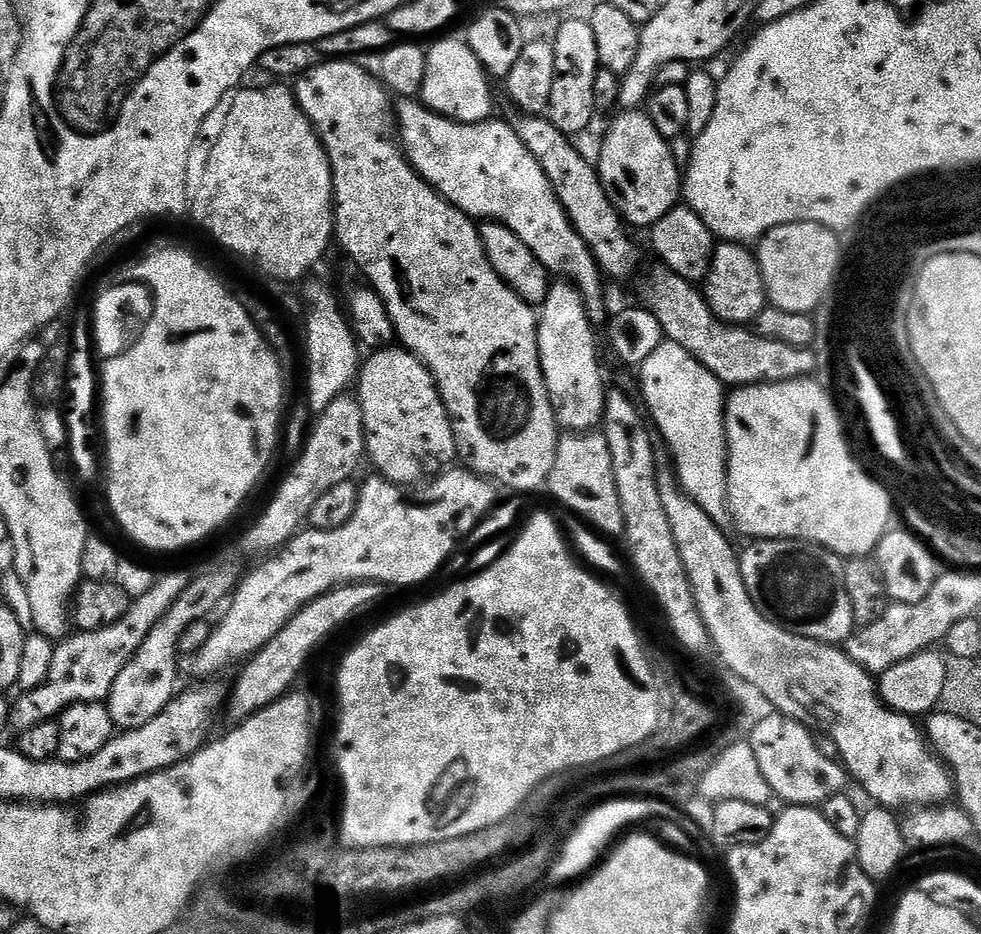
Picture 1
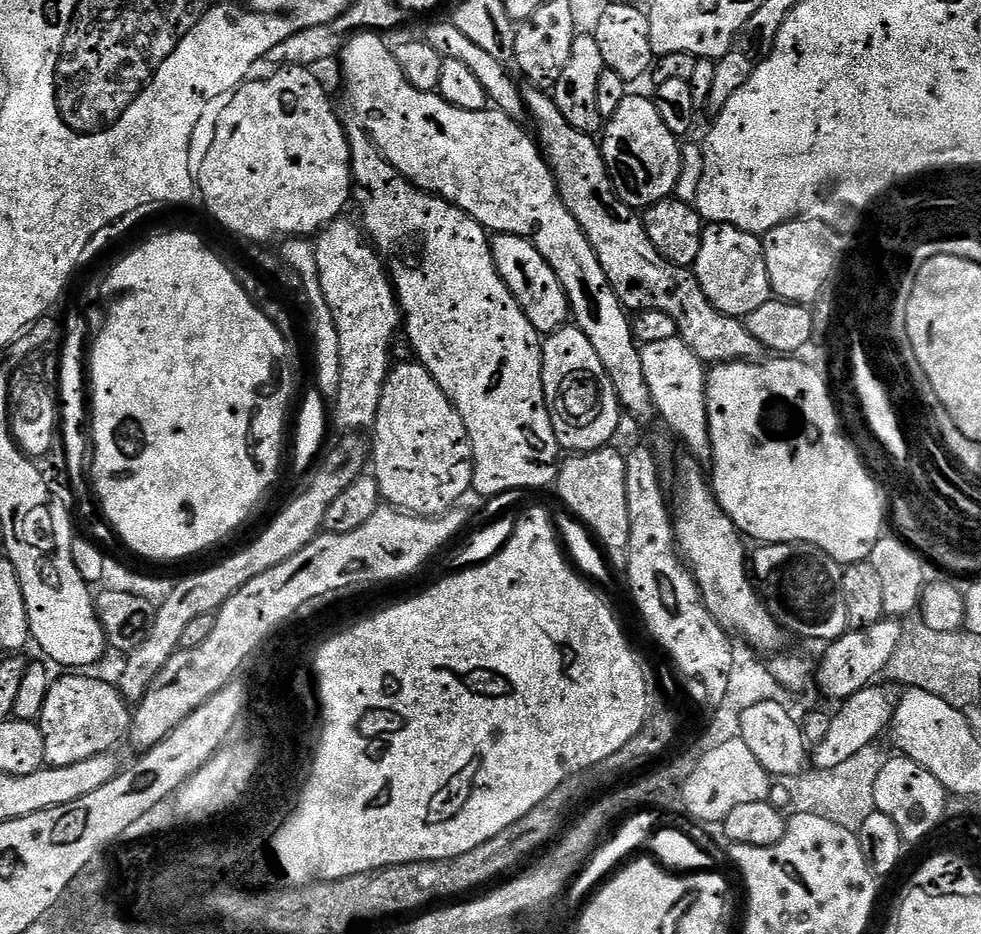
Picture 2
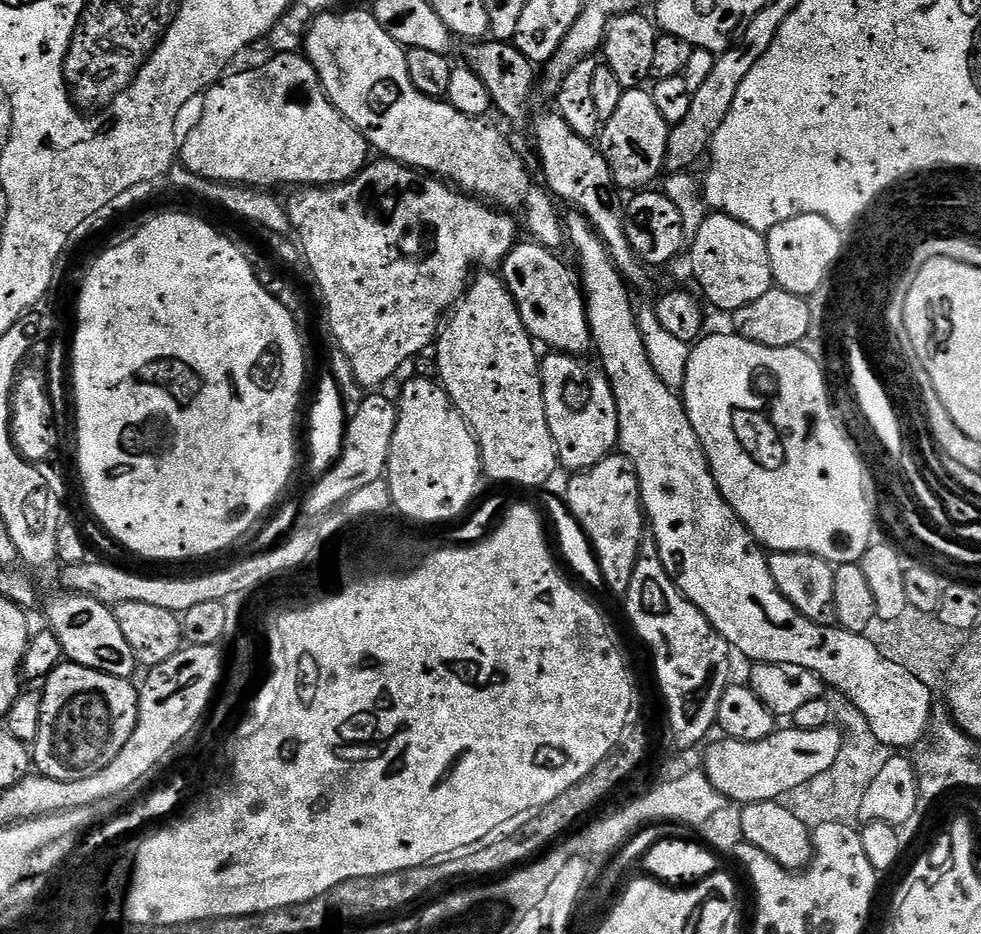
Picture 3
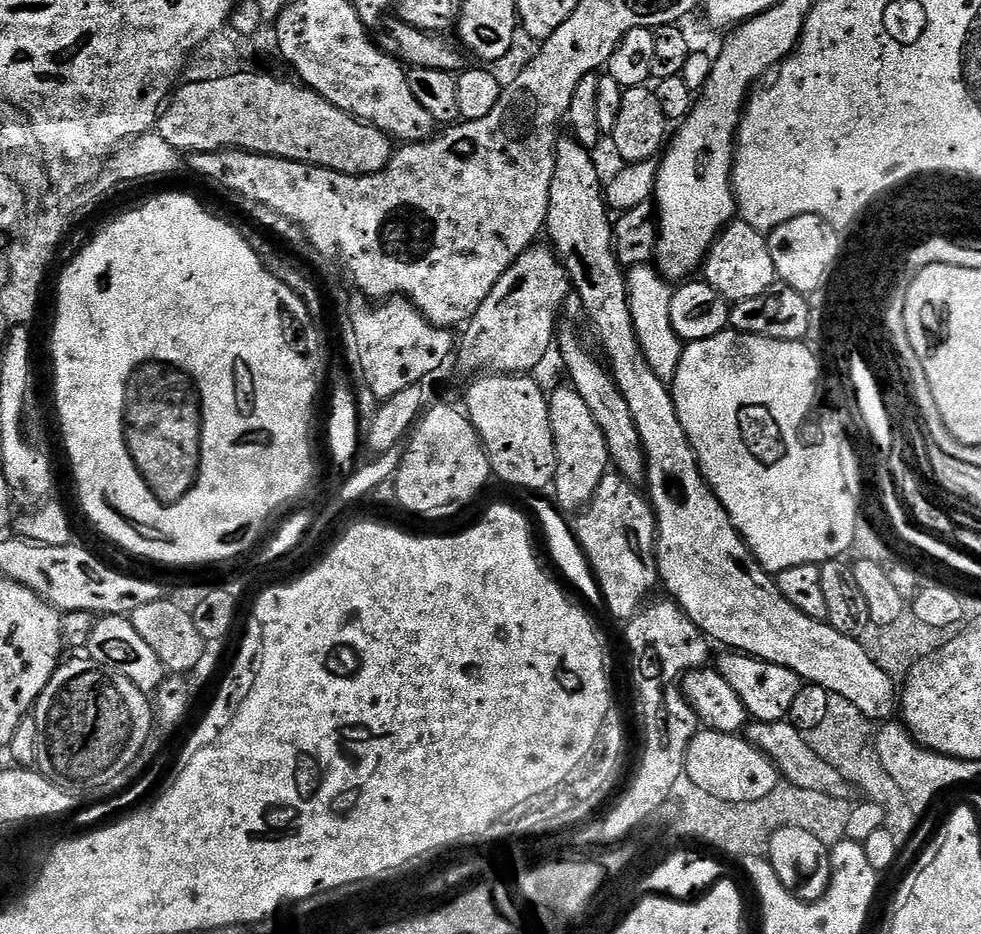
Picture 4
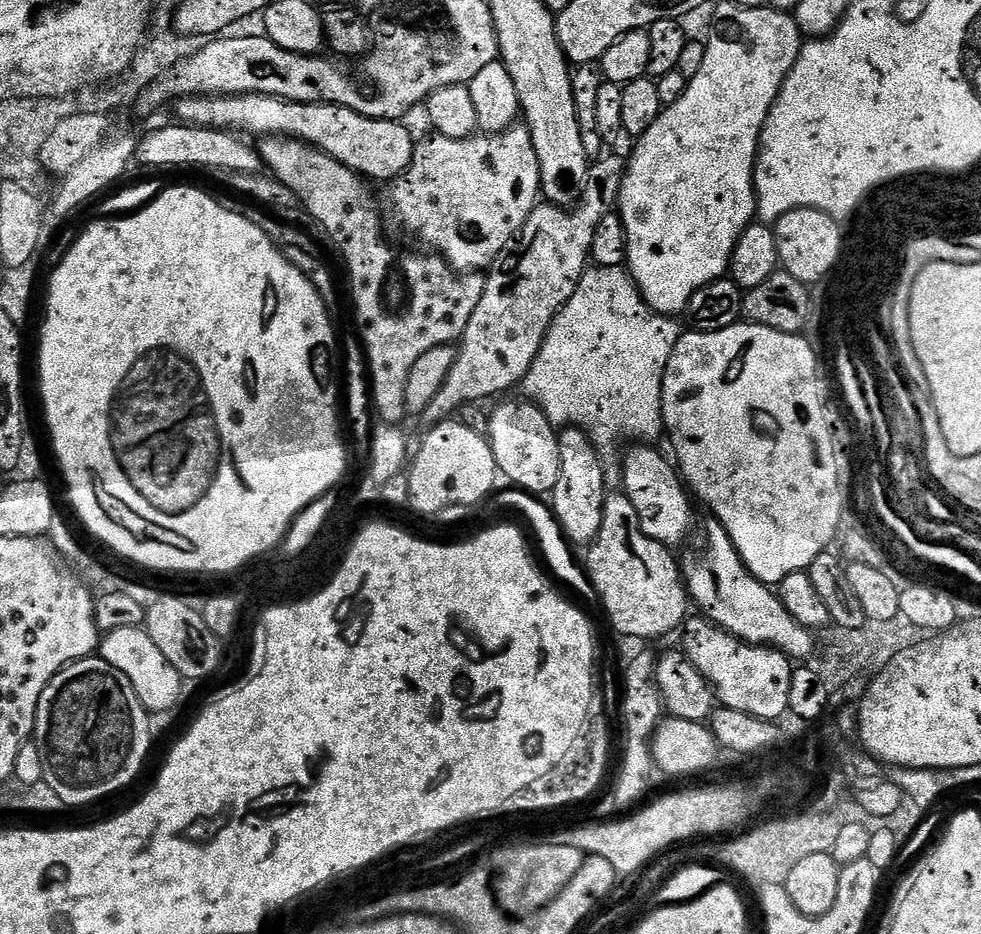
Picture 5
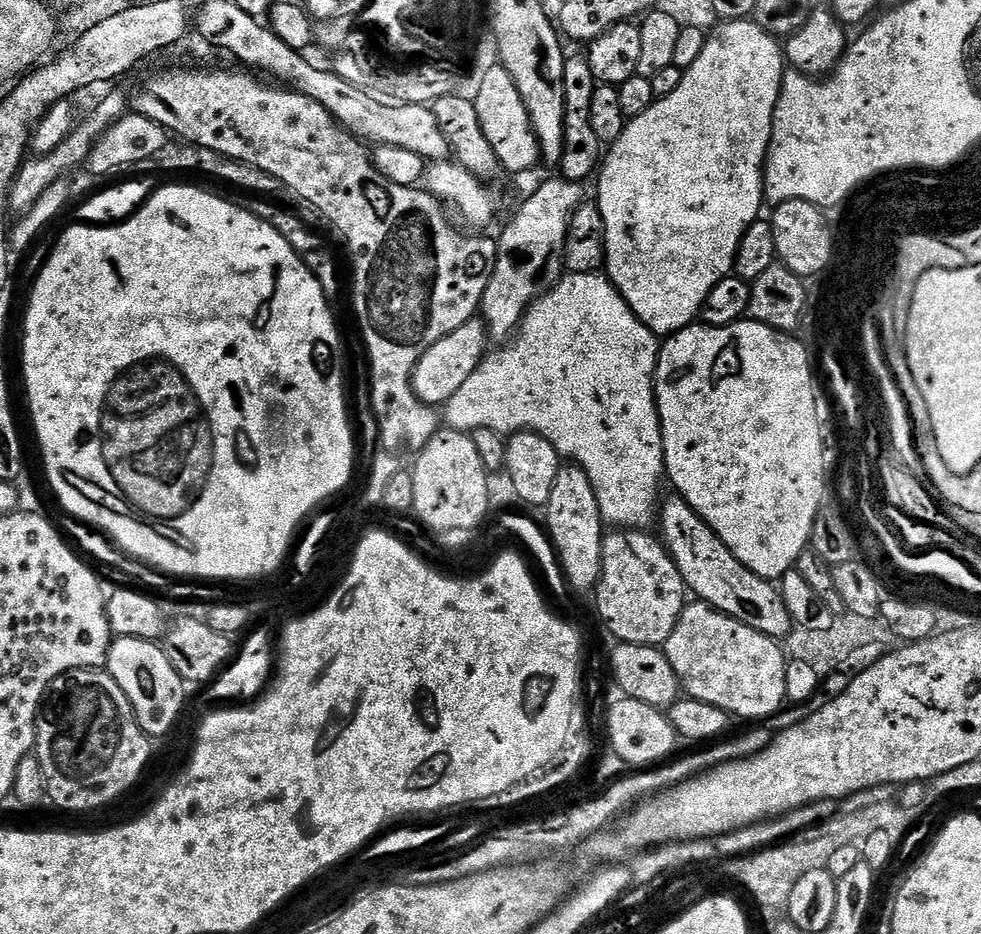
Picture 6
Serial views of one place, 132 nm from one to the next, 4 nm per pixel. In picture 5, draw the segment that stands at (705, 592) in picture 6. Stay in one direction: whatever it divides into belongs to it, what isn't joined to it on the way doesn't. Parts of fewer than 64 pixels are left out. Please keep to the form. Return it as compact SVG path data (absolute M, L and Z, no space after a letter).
M632 446L629 449L624 464L619 465L622 495L630 498L630 506L634 506L640 519L642 534L665 544L669 550L676 550L692 532L693 497L686 491L677 465L669 457L668 461L656 446Z

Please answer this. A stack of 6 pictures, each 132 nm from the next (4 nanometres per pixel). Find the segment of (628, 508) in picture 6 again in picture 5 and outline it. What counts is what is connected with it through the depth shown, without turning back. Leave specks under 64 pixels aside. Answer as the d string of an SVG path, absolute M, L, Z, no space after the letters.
M589 267L574 294L558 310L530 370L522 381L523 395L538 405L557 429L580 428L588 436L601 457L616 452L616 444L632 440L633 445L648 446L665 435L662 414L662 382L666 362L674 354L674 346L682 328L670 316L654 311L640 296L627 267Z

